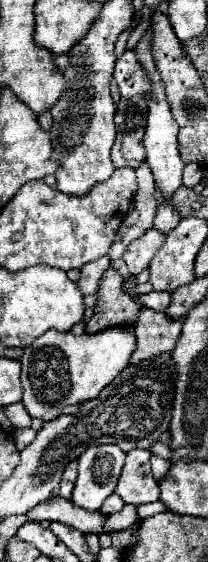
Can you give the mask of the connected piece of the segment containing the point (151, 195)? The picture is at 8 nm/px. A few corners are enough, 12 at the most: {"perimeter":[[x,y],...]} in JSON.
{"perimeter":[[150,166],[136,168],[138,190],[132,210],[108,250],[122,258],[126,246],[152,228],[156,188]]}

